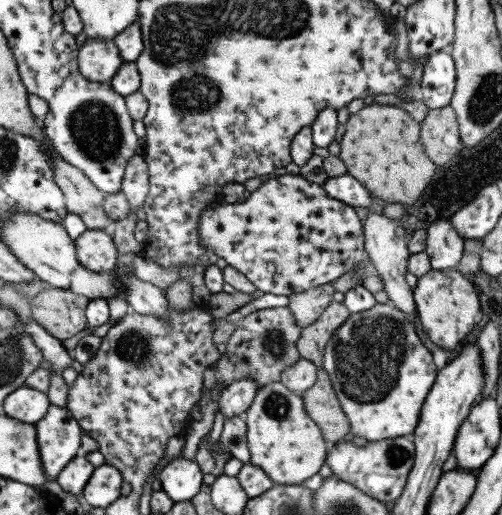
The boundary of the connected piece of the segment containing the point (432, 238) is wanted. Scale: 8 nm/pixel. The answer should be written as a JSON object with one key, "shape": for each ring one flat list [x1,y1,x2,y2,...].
{"shape":[[438,218,426,229,426,244,424,252,428,255,430,269,455,269,461,259,464,239,453,229,449,218]]}

